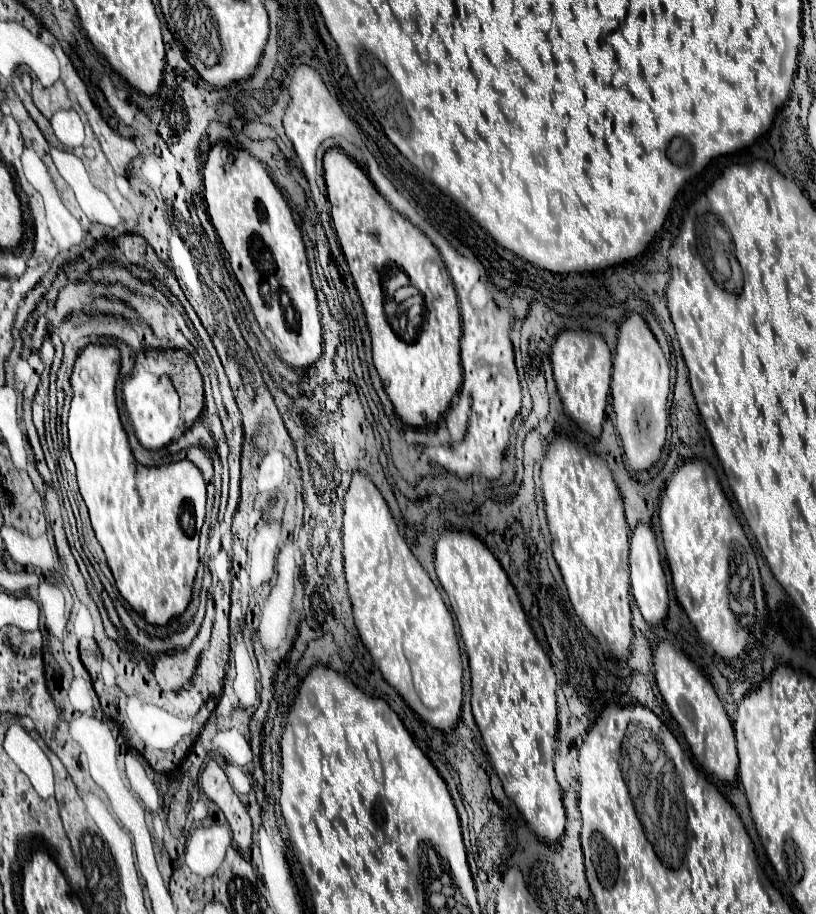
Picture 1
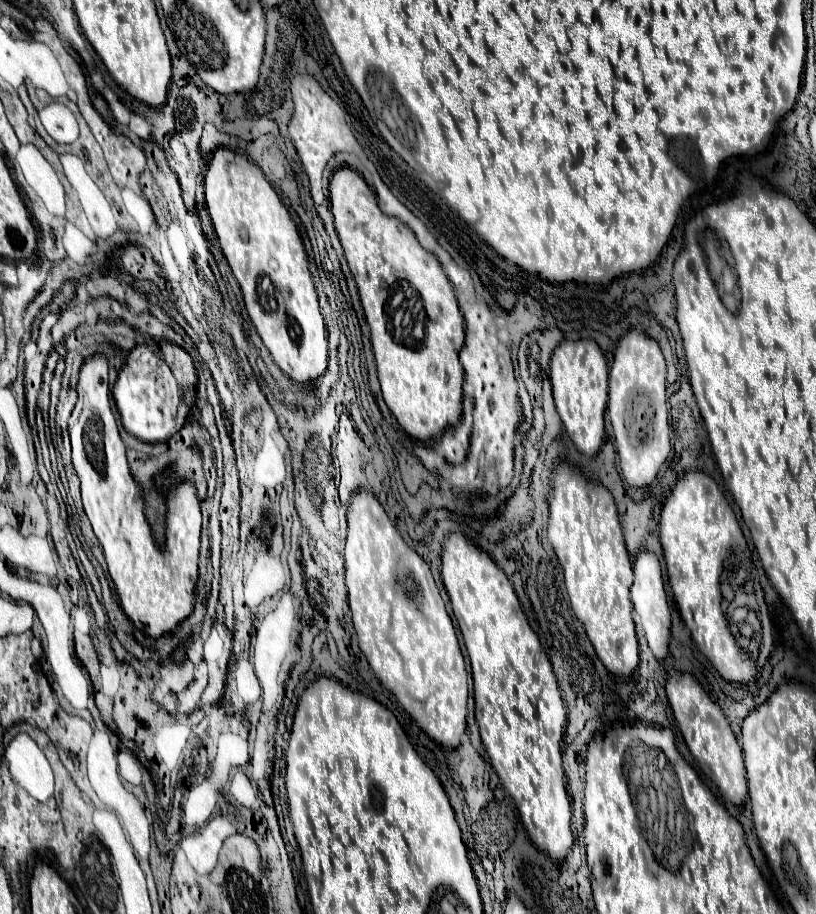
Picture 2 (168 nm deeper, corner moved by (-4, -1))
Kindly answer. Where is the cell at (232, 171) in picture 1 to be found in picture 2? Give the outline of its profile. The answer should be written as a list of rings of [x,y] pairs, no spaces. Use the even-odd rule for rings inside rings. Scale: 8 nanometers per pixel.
[[[221,147],[213,153],[213,159],[205,175],[205,199],[219,245],[243,291],[247,313],[253,325],[257,327],[257,333],[261,335],[265,347],[271,351],[275,363],[293,381],[305,383],[309,379],[319,377],[327,369],[327,329],[313,287],[307,253],[287,207],[283,205],[275,189],[265,179],[263,171],[255,163],[251,163],[247,157],[239,153]]]

